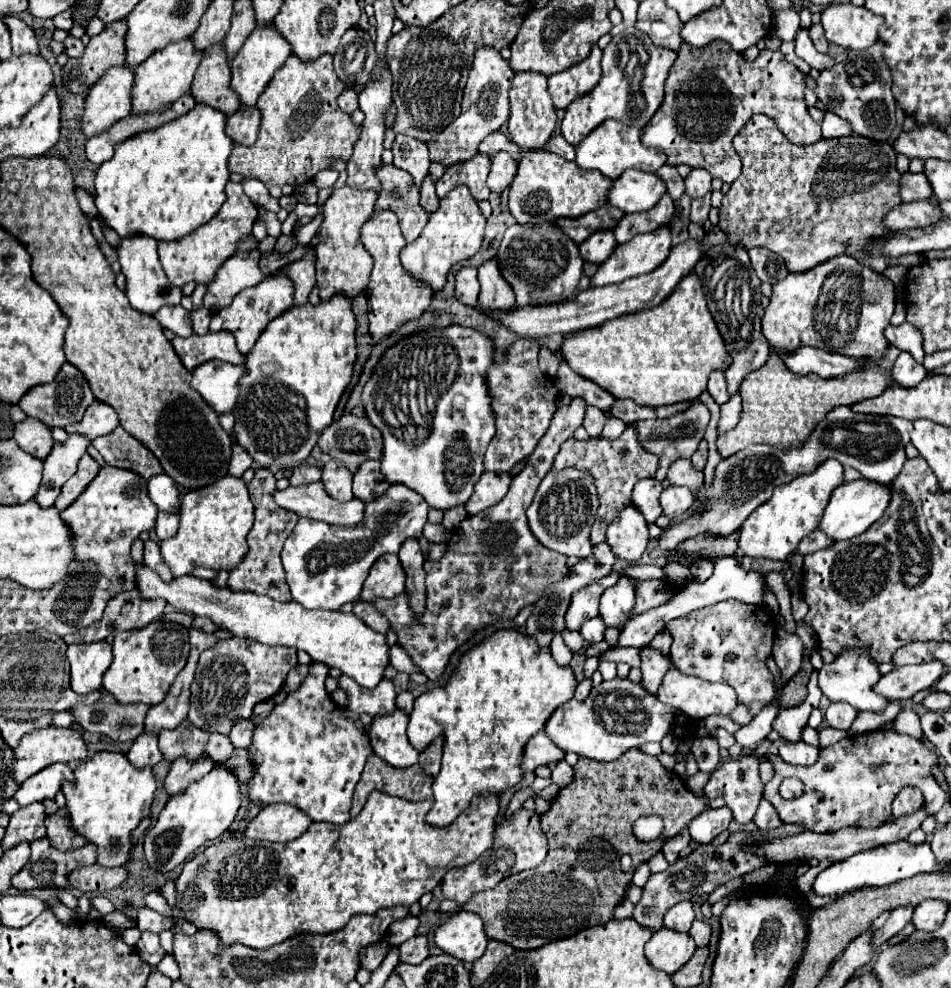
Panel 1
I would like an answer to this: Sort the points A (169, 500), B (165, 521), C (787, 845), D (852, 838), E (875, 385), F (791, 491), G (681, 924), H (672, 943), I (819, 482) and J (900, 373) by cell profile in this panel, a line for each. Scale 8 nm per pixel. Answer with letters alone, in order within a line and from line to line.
A
B
C D
E
F I
G
H
J

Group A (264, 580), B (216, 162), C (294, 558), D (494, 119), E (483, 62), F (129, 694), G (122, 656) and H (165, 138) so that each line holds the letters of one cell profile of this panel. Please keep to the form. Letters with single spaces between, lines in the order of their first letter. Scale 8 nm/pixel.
A
B H
C
D E
F G

